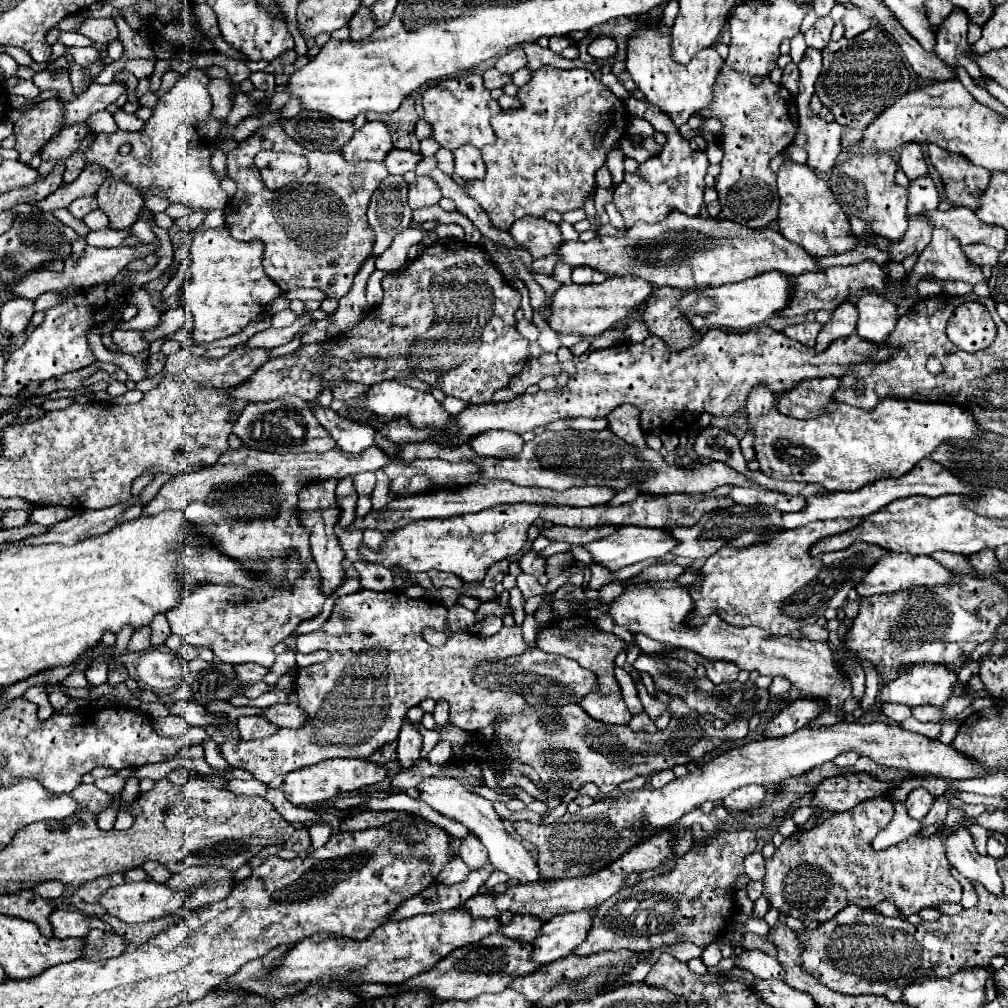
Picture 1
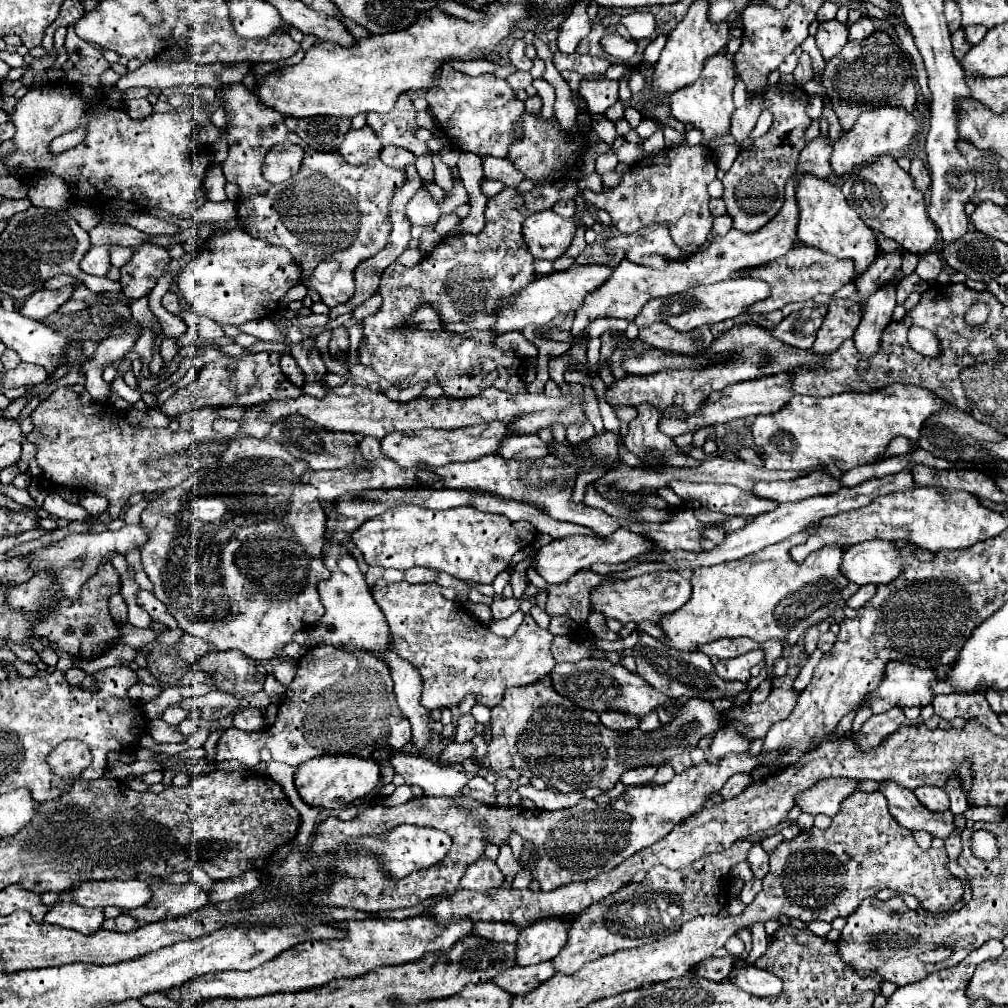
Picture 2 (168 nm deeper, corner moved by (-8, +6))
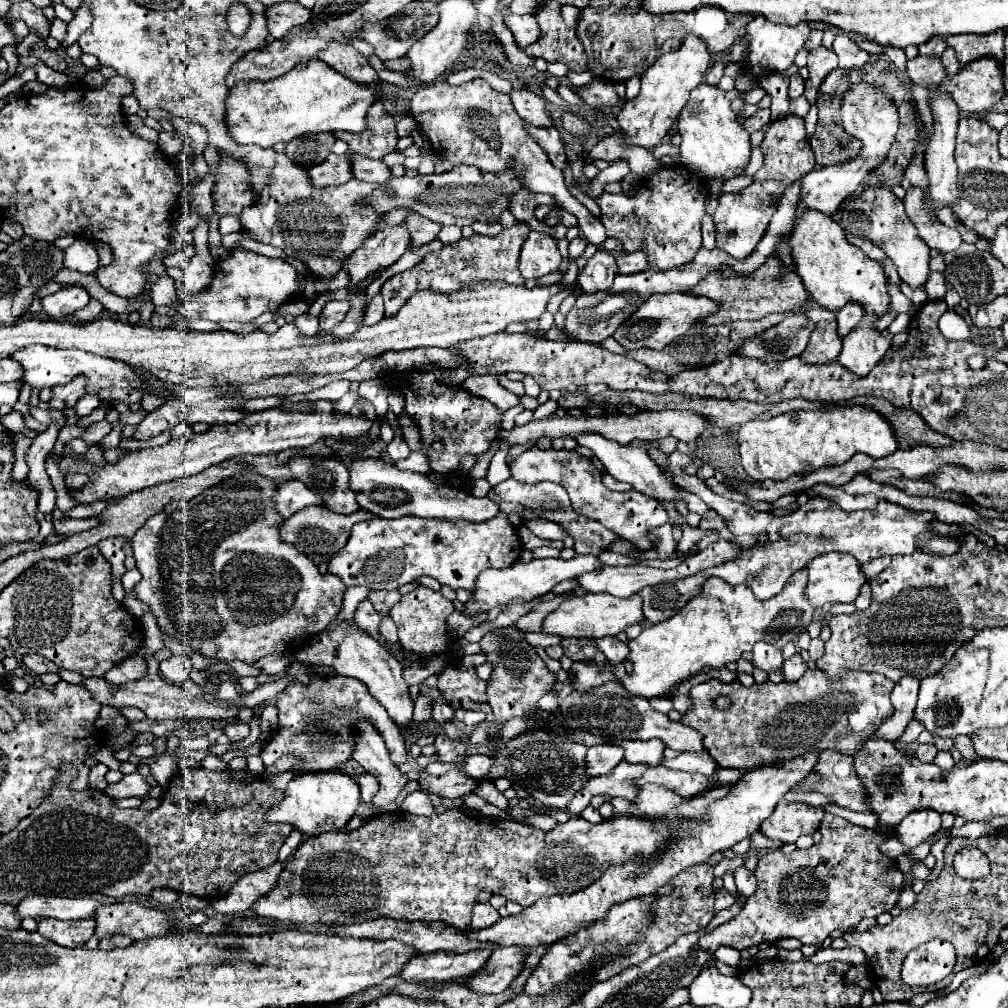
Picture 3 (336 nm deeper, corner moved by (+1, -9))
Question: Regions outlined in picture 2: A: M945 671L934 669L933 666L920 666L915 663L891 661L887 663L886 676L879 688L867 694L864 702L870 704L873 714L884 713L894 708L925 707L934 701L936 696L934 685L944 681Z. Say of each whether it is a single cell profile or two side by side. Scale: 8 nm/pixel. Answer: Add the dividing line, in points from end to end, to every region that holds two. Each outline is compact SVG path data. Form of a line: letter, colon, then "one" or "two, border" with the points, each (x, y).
A: one

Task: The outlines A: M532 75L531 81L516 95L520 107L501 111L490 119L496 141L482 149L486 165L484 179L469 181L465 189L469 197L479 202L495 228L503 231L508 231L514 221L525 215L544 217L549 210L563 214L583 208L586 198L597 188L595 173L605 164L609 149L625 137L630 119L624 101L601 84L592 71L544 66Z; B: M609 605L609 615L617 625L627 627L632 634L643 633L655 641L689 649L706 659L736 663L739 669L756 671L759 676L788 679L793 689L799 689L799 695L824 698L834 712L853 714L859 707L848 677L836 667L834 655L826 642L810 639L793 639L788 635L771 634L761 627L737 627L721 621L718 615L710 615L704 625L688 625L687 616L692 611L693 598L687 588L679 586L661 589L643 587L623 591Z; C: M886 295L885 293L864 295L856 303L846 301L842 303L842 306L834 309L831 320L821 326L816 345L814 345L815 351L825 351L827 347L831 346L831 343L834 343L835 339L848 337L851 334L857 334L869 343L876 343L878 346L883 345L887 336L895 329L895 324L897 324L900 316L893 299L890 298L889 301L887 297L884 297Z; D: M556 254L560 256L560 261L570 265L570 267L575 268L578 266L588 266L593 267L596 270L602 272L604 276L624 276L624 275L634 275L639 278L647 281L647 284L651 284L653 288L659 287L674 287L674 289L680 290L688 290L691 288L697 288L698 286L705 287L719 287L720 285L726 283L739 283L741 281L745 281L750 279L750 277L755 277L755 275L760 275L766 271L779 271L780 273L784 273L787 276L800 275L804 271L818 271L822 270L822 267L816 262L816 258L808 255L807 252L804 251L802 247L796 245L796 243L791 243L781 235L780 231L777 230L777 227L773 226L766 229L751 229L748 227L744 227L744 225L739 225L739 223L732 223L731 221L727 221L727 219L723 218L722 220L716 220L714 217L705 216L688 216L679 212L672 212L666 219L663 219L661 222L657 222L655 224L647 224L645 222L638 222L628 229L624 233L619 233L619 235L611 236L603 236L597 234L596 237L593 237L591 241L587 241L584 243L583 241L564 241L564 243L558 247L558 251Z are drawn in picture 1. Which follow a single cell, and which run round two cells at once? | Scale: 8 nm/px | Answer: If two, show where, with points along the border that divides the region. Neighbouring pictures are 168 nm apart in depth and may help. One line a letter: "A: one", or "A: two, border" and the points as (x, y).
A: one
B: one
C: two, border (854, 303), (857, 311), (856, 333)
D: one

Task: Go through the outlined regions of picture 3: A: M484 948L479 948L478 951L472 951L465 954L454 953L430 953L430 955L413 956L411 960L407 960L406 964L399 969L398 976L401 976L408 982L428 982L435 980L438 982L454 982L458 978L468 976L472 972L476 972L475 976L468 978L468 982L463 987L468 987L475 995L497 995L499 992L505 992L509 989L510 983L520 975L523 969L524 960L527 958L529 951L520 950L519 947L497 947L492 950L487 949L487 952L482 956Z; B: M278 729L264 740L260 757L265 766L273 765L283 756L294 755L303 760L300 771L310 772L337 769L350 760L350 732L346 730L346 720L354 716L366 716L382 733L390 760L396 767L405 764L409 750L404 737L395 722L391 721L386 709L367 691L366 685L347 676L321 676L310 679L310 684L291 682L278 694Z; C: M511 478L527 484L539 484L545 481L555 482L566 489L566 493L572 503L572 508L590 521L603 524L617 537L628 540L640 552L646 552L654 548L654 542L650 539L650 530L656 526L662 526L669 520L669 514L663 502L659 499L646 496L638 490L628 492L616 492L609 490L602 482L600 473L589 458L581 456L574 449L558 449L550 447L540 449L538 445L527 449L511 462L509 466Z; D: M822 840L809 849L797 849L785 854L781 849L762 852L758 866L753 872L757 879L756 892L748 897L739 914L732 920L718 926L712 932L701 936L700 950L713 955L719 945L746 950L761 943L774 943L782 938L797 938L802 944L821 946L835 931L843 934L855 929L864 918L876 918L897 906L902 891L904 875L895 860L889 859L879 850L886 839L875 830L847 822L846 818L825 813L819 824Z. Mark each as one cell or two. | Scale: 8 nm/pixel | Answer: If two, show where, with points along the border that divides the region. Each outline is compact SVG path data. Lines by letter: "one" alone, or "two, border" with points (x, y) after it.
A: two, border (491, 950), (487, 960), (475, 971)
B: one
C: one
D: one

